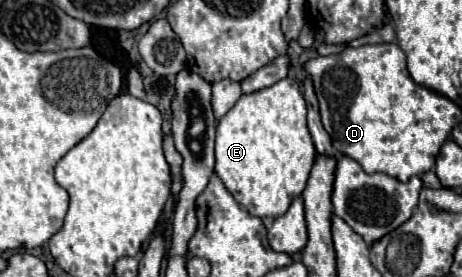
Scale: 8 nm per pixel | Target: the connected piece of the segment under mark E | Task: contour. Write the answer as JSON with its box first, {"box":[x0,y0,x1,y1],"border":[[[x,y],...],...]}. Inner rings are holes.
{"box":[216,77,316,217],"border":[[[286,77],[258,93],[242,95],[218,121],[216,175],[254,217],[280,217],[302,195],[316,149],[306,125],[306,101],[296,81]]]}

